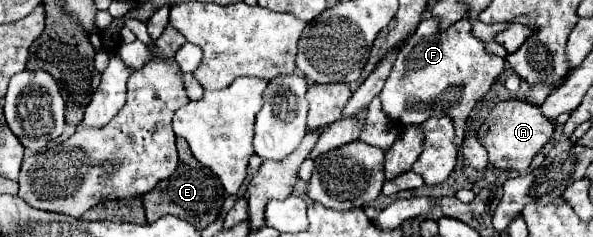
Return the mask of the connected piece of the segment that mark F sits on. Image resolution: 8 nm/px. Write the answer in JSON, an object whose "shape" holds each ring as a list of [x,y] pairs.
{"shape":[[[425,17],[399,49],[385,87],[379,93],[381,109],[389,121],[399,121],[403,125],[419,125],[429,117],[449,115],[455,121],[455,145],[459,150],[469,113],[489,93],[503,67],[505,61],[487,53],[485,45],[471,35],[467,17],[451,25],[447,31],[439,31],[437,21]]]}

